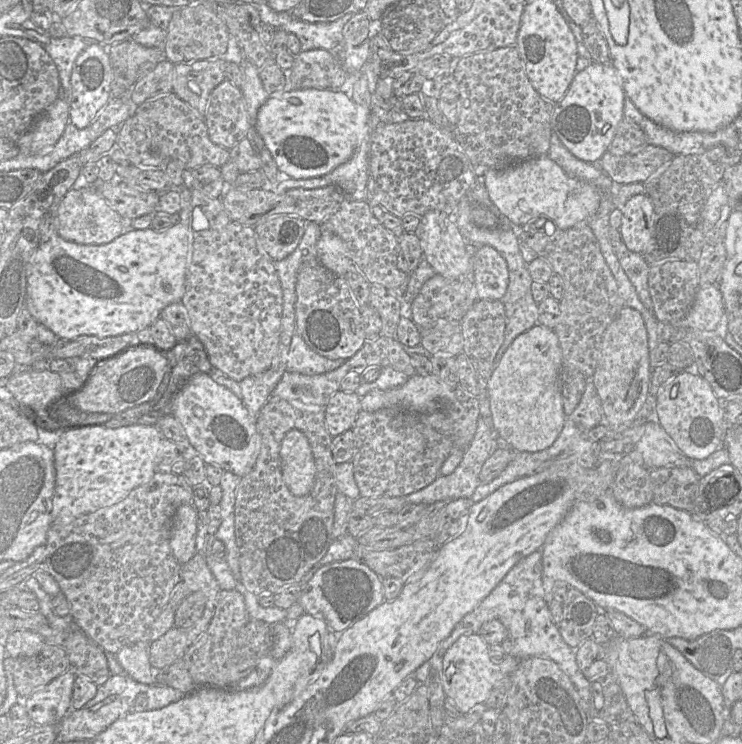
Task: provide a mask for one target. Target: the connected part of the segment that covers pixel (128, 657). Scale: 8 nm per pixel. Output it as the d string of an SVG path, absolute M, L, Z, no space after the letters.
M138 642L122 647L115 655L124 671L134 680L153 685L158 682L158 672L155 672L150 662L150 642Z

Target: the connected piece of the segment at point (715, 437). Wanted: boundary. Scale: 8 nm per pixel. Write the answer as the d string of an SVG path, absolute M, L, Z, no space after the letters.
M694 370L680 371L656 395L659 424L689 460L703 460L722 447L726 431L721 401L709 383Z

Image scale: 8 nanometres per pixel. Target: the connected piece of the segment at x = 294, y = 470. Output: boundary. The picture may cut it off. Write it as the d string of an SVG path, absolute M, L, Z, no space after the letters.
M289 430L280 445L280 463L283 480L295 496L308 494L315 480L315 461L309 441L298 430Z

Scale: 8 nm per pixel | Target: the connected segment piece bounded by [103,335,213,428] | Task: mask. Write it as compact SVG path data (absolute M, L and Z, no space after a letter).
M191 335L185 340L178 341L175 346L165 352L165 354L168 361L167 371L155 397L143 404L129 408L118 414L114 414L110 420L103 424L104 426L108 428L119 428L137 423L143 415L146 415L151 411L158 411L165 405L170 404L174 395L189 378L195 374L209 373L213 370L203 344L194 335Z

